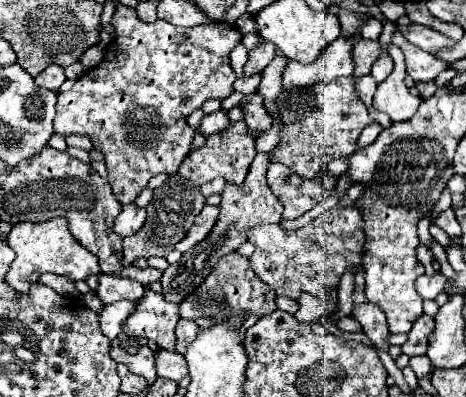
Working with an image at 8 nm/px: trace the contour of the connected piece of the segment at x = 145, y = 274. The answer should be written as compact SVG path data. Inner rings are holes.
M130 265L125 267L120 273L115 273L114 275L132 278L143 285L148 285L152 282L160 280L162 277L162 271L155 268L150 268L149 266L141 269L134 265Z

